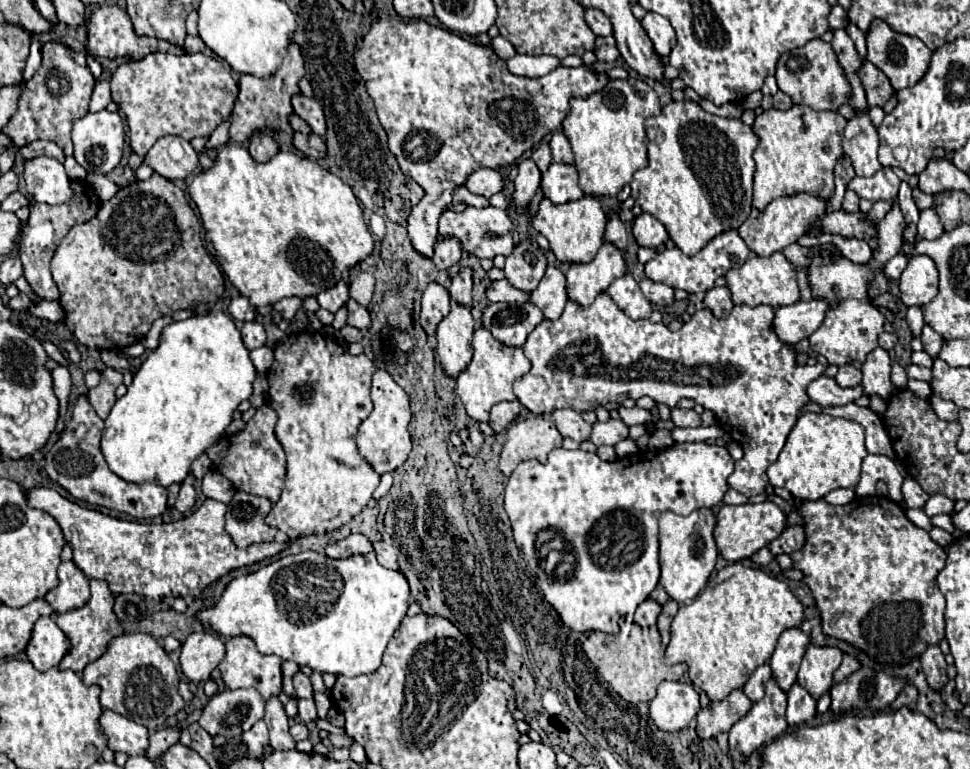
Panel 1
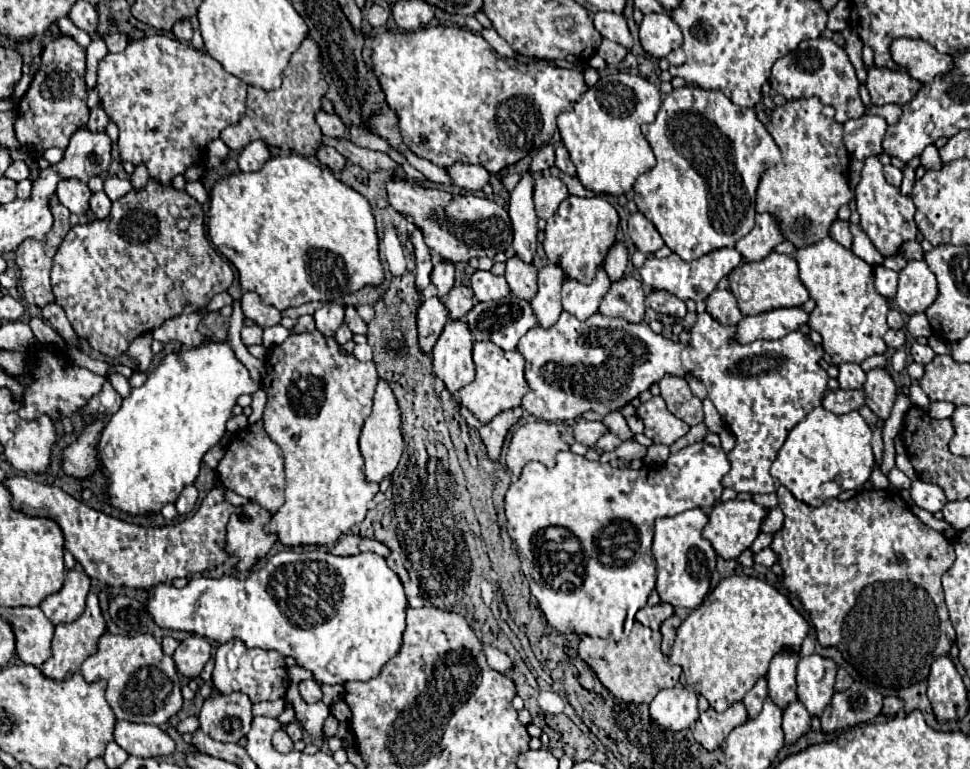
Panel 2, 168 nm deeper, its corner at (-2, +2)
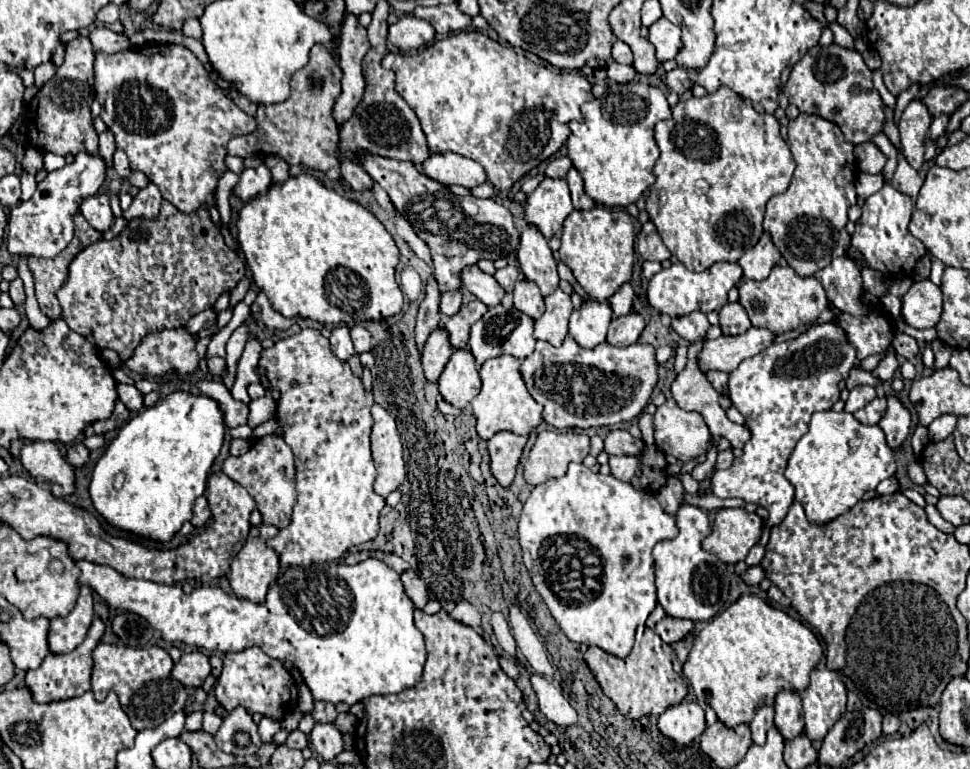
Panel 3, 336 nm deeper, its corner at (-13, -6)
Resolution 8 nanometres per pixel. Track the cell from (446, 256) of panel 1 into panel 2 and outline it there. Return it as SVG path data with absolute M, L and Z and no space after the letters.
M439 260L435 262L431 282L437 286L439 298L447 296L449 290L453 288L453 276L455 276L455 266L451 266L451 262L439 262Z

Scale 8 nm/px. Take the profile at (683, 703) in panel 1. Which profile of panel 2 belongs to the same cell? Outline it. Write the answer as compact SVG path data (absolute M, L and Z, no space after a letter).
M677 684L669 690L661 690L649 704L651 718L673 732L685 730L699 718L697 694Z

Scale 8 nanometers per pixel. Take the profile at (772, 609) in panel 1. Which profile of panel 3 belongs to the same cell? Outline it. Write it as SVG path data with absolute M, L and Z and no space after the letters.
M742 594L724 612L714 616L696 636L694 646L684 662L684 676L690 682L698 702L708 704L718 718L734 728L742 722L750 722L760 706L774 704L774 696L780 690L802 692L808 686L808 676L822 656L822 646L816 634L802 622L788 616L784 610L770 606L766 600L754 594Z

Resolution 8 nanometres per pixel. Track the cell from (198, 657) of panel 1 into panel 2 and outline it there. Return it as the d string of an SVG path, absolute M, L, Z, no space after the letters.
M203 636L185 638L173 654L175 666L185 678L197 678L209 658L211 658L211 644Z

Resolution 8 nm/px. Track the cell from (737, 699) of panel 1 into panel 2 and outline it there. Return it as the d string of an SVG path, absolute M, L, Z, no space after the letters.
M741 702L731 704L723 714L717 714L713 708L701 712L699 720L693 728L693 738L705 748L705 750L717 750L729 736L729 732L737 726L747 722L747 712L743 710Z

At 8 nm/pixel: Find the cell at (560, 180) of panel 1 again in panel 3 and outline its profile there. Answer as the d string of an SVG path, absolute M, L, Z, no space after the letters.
M544 178L526 200L526 222L534 224L546 238L562 232L562 222L574 210L566 180Z

